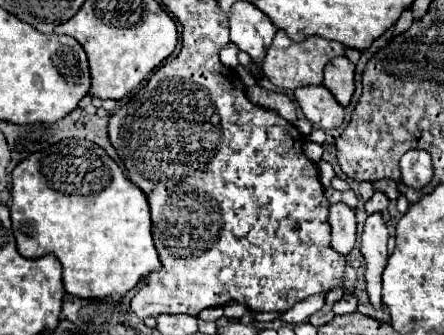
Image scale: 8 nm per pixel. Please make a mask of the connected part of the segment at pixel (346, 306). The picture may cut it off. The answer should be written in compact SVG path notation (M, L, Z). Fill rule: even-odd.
M344 294L344 298L334 304L334 314L356 312L356 306L358 306L358 298L354 294Z

